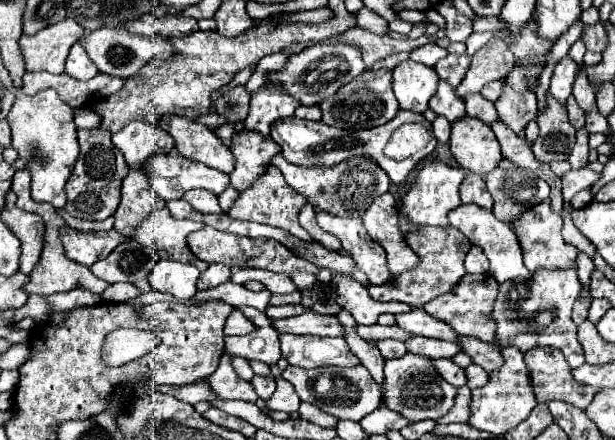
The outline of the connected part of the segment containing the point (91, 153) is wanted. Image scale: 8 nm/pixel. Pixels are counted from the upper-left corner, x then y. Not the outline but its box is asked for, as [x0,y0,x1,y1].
[65,128,129,220]

